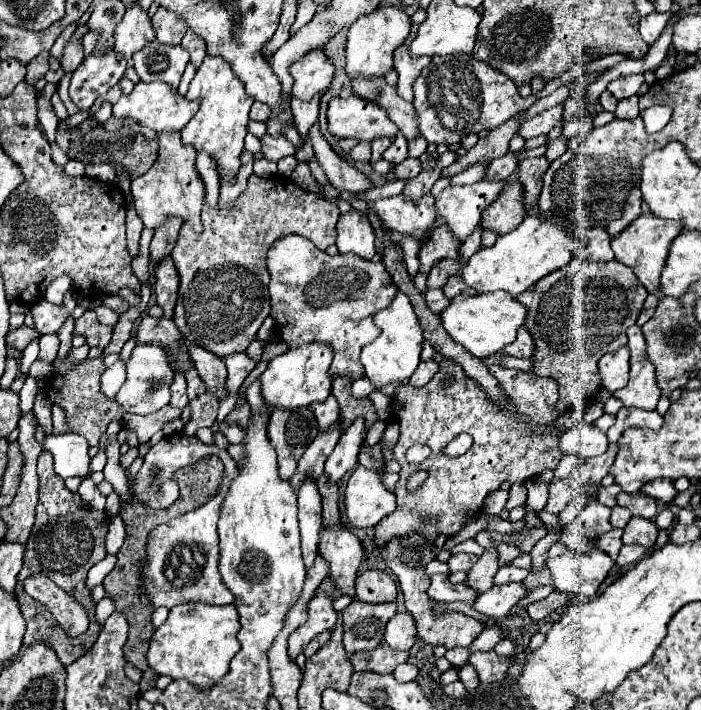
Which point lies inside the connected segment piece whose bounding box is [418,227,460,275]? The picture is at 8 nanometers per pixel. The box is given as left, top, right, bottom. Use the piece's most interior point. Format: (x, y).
(440, 244)

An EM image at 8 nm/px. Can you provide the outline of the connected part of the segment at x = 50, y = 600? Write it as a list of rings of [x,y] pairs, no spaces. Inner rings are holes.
[[[28,577],[26,593],[44,603],[70,637],[78,637],[88,629],[88,617],[82,605],[78,605],[76,599],[68,597],[68,593],[56,587],[48,577]]]

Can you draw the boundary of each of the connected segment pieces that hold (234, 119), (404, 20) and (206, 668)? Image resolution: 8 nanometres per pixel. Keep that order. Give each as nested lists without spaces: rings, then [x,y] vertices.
[[[206,55],[200,69],[196,71],[196,77],[190,83],[188,93],[184,95],[188,101],[200,99],[200,109],[196,115],[188,121],[188,125],[180,131],[182,141],[188,145],[194,145],[196,151],[210,153],[212,161],[216,163],[216,169],[220,173],[220,181],[234,181],[236,171],[240,169],[240,153],[244,149],[244,137],[248,133],[248,111],[254,103],[244,91],[242,81],[232,73],[230,65],[222,57],[210,57]]]
[[[382,7],[370,15],[360,17],[348,29],[348,47],[346,47],[346,73],[350,79],[372,79],[384,77],[392,65],[392,53],[406,41],[410,33],[410,17],[400,7]]]
[[[176,605],[174,609],[170,609],[166,623],[158,627],[150,639],[150,649],[146,653],[148,667],[158,675],[186,679],[200,689],[210,689],[228,673],[230,661],[240,649],[240,641],[236,639],[238,631],[240,623],[234,605]]]

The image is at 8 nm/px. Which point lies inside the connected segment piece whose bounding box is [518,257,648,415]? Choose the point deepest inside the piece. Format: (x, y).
(576, 314)

